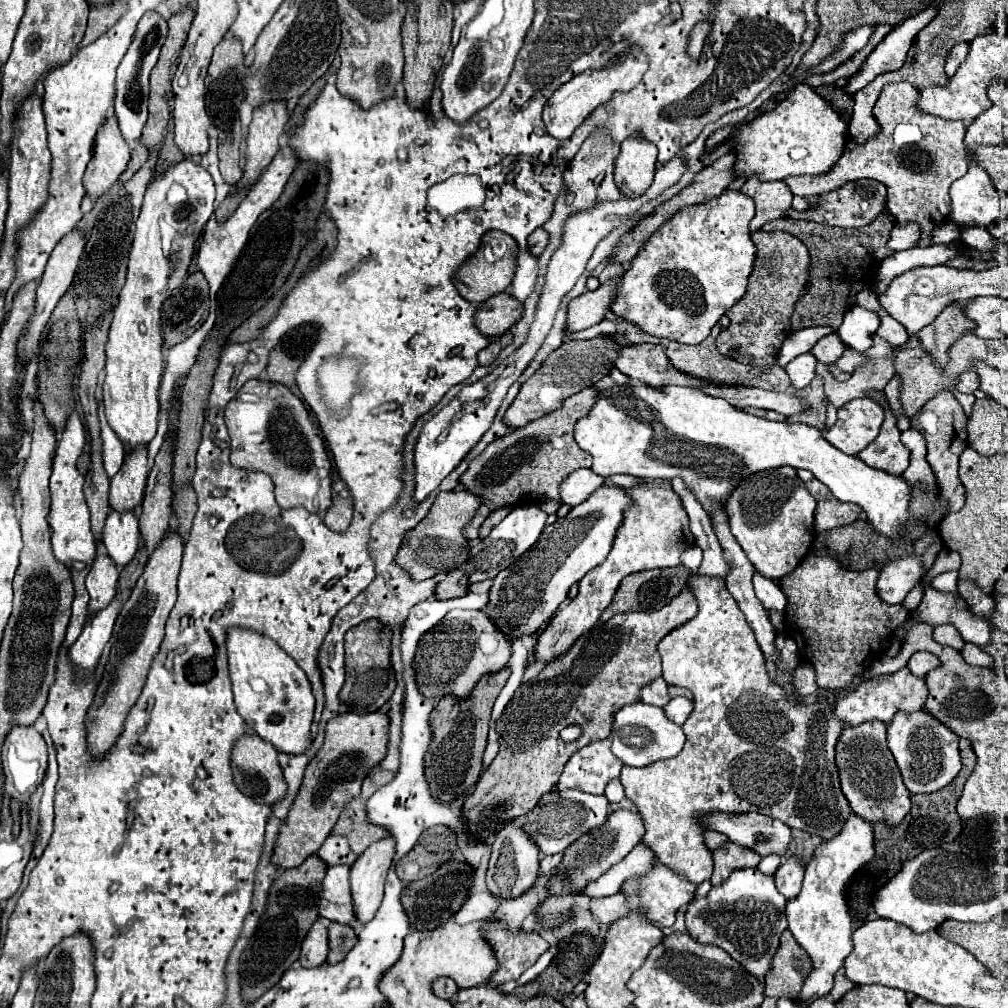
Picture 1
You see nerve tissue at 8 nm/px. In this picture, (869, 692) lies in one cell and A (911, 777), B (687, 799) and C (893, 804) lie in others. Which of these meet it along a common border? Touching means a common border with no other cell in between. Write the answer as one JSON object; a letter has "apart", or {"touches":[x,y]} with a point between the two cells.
{"A":{"touches":[904,711]},"B":{"touches":[836,714]},"C":{"touches":[867,721]}}

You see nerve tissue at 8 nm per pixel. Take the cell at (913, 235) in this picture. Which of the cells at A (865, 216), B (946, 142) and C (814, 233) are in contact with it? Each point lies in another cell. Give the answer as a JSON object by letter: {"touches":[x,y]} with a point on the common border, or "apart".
{"A":"apart","B":{"touches":[918,225]},"C":{"touches":[888,239]}}

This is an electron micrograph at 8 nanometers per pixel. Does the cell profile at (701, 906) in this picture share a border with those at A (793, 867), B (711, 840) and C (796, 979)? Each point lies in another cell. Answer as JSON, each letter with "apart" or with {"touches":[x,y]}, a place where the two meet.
{"A":{"touches":[778,889]},"B":"apart","C":{"touches":[774,954]}}

